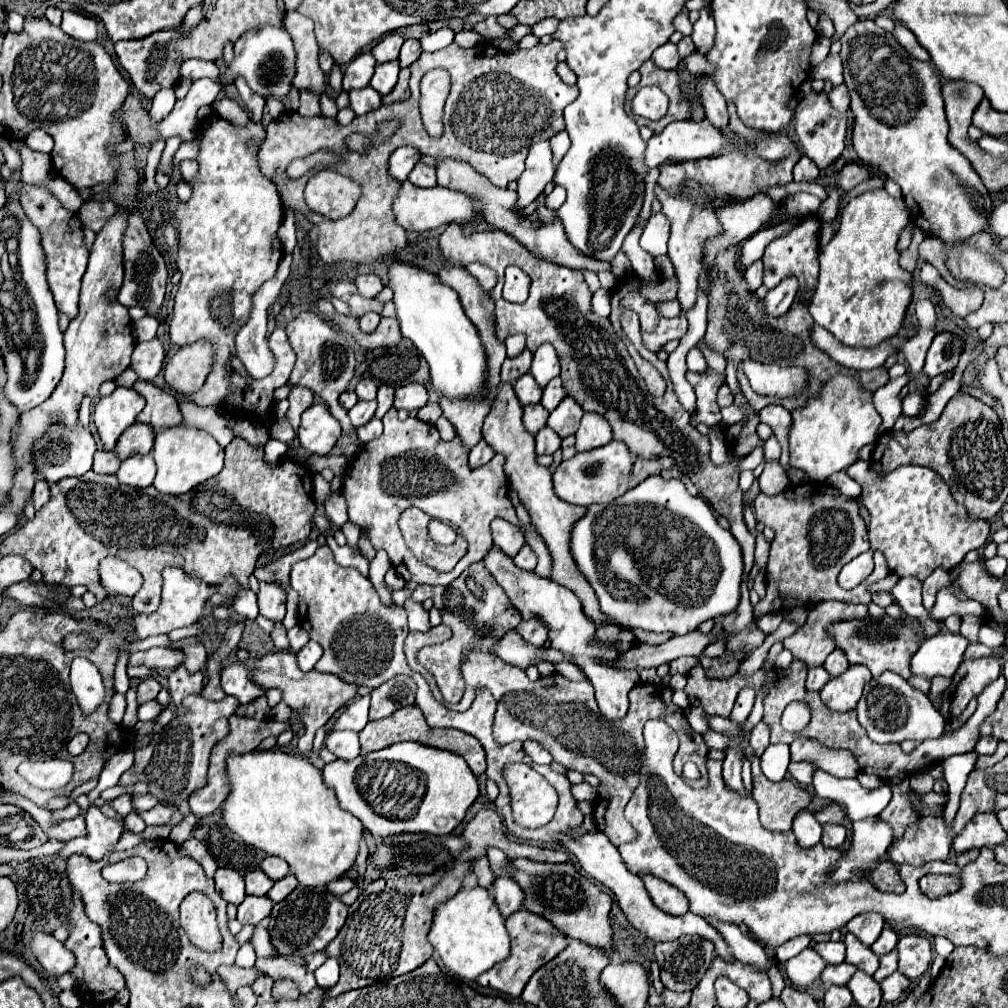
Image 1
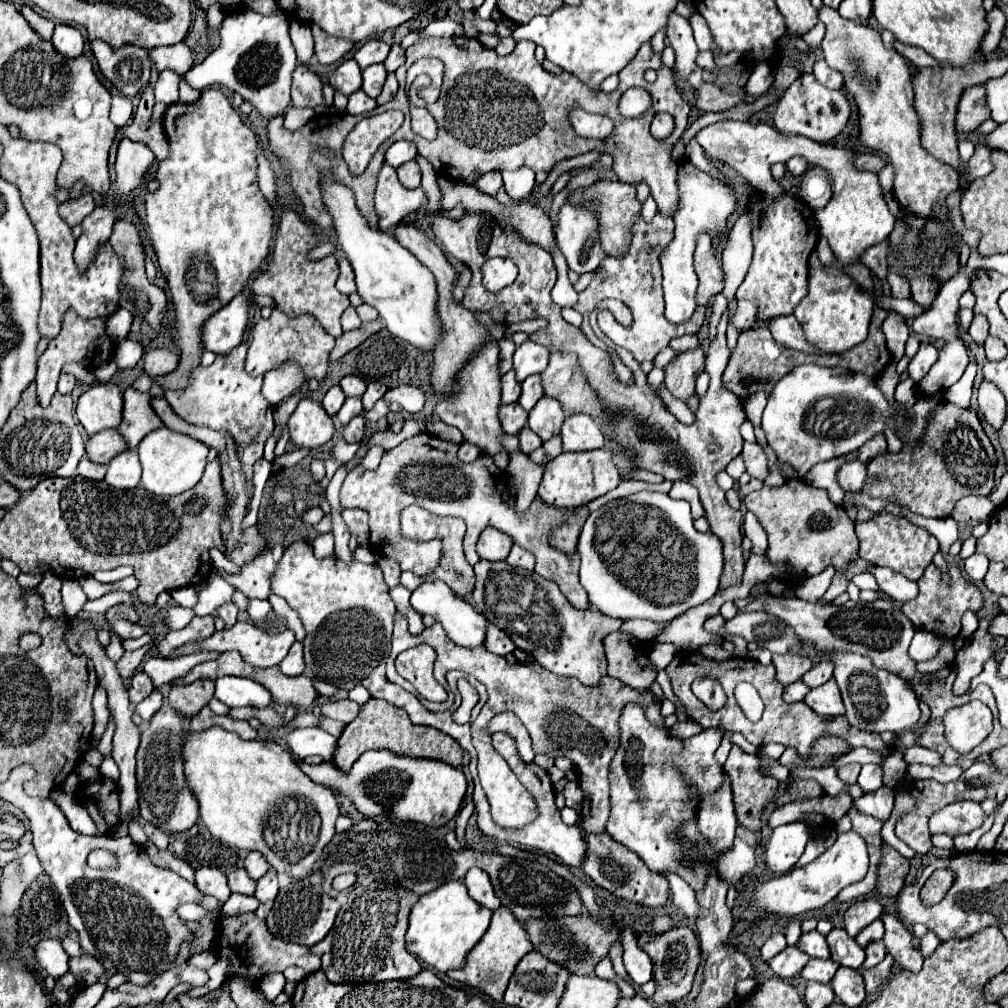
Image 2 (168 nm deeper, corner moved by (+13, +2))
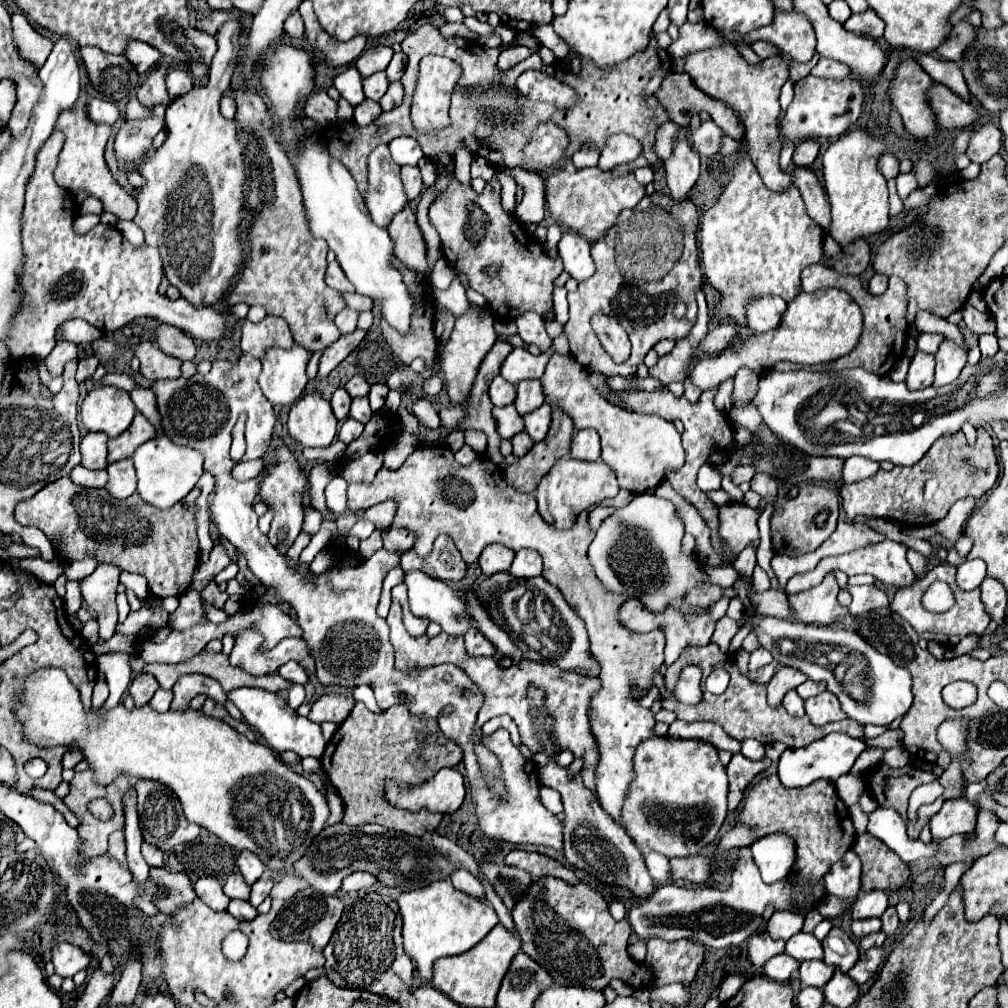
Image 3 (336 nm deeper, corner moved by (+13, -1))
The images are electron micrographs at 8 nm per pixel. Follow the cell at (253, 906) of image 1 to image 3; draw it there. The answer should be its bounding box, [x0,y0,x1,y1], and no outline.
[227,900,257,922]

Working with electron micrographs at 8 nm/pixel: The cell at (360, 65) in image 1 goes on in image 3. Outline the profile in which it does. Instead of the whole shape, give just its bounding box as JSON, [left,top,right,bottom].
[335,66,365,106]

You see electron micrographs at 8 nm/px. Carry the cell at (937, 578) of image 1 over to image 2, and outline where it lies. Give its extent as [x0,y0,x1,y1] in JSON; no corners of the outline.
[901,563,983,637]

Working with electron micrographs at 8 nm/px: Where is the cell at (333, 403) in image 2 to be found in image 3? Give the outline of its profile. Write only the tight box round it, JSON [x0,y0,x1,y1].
[331,388,351,420]

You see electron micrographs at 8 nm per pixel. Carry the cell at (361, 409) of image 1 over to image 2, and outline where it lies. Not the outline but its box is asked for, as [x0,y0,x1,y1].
[337,399,363,425]

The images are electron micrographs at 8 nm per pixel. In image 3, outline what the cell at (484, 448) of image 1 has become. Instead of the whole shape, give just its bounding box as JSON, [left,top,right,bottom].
[455,444,477,466]

